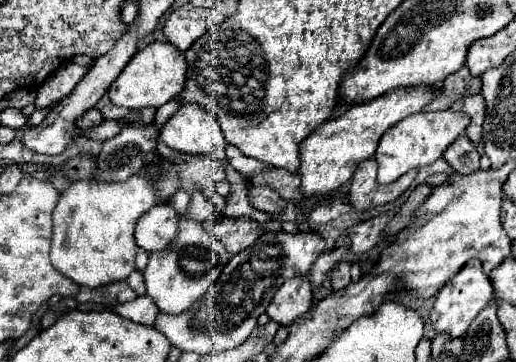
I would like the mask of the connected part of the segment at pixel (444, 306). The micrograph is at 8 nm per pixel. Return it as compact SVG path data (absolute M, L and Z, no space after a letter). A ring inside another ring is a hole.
M471 259L461 273L457 273L435 297L435 305L431 309L431 327L435 329L435 333L447 335L449 339L457 339L461 337L469 323L477 317L477 313L491 301L493 297L493 287L489 277L483 273L483 267L479 265L479 261Z

